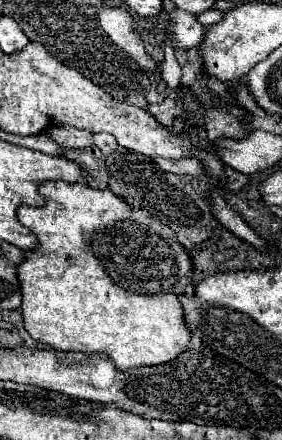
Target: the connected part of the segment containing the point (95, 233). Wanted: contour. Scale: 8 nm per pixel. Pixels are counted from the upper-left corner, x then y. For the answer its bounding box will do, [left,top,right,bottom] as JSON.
[18,180,192,372]

